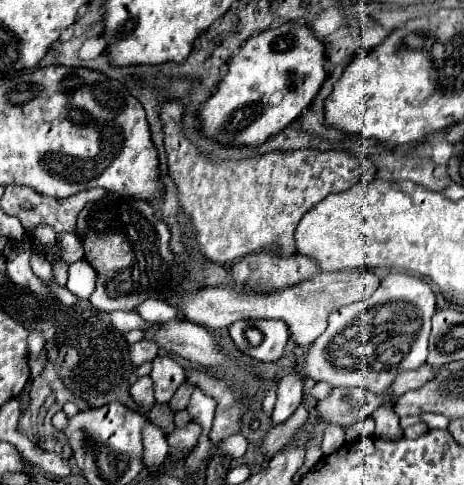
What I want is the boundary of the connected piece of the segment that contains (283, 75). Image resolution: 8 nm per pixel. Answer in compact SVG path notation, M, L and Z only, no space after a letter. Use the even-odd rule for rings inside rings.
M286 22L278 28L270 28L246 40L246 44L238 50L238 54L228 62L228 72L218 84L216 92L208 102L200 106L202 130L206 136L214 138L222 144L234 146L258 146L270 136L276 136L286 126L290 126L304 108L308 108L318 94L322 82L326 80L326 70L322 70L326 60L326 44L314 36L310 26L304 22Z

